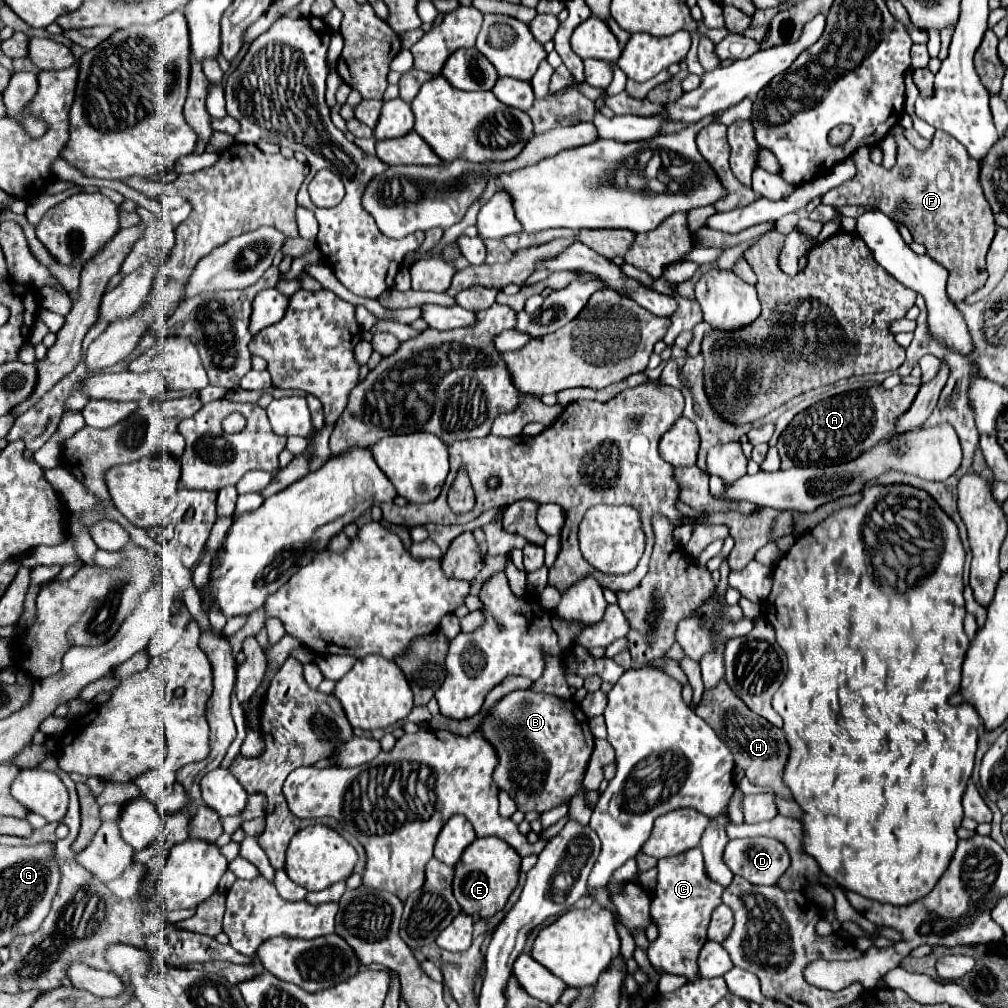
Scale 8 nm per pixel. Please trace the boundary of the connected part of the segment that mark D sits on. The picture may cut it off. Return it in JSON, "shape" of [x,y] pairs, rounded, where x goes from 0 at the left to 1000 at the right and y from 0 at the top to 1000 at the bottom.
{"shape":[[[757,829],[723,833],[717,851],[727,867],[737,869],[745,877],[759,879],[771,877],[785,857],[779,837]]]}

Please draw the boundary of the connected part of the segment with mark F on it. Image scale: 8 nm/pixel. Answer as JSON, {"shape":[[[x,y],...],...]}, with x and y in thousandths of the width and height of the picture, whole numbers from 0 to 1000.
{"shape":[[[890,123],[884,129],[890,141],[888,167],[876,167],[866,163],[859,146],[854,146],[844,159],[848,159],[850,173],[836,181],[832,187],[814,194],[816,202],[826,206],[854,202],[876,208],[882,216],[898,222],[906,232],[906,238],[920,246],[932,262],[941,268],[939,290],[945,300],[955,300],[961,292],[975,286],[979,278],[977,252],[987,234],[987,220],[983,204],[975,194],[971,183],[971,161],[967,161],[955,143],[936,129],[930,129],[920,149],[908,149],[896,135],[896,127]]]}

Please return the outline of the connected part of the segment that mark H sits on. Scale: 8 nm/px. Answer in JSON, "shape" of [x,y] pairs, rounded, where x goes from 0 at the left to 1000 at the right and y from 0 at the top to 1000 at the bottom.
{"shape":[[[715,675],[711,683],[701,685],[697,688],[695,698],[689,702],[689,708],[693,708],[709,724],[709,728],[725,742],[729,750],[729,760],[739,762],[741,774],[745,778],[767,784],[767,788],[771,790],[769,796],[771,796],[773,808],[785,810],[785,812],[797,810],[797,804],[789,794],[777,794],[777,792],[785,792],[785,786],[777,776],[777,762],[783,754],[783,738],[775,722],[769,722],[763,714],[757,714],[757,710],[745,706],[741,698],[735,692],[731,692],[729,687],[719,679],[719,675]]]}

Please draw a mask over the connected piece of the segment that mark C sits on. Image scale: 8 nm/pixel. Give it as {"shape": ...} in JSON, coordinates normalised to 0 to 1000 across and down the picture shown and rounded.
{"shape":[[[693,839],[686,841],[686,845],[676,845],[674,849],[656,851],[652,863],[654,869],[646,895],[646,909],[652,915],[654,929],[650,935],[644,937],[644,954],[650,960],[658,960],[660,966],[680,968],[682,974],[693,972],[693,940],[697,940],[697,937],[701,935],[701,919],[707,901],[715,897],[717,879],[701,873]]]}

